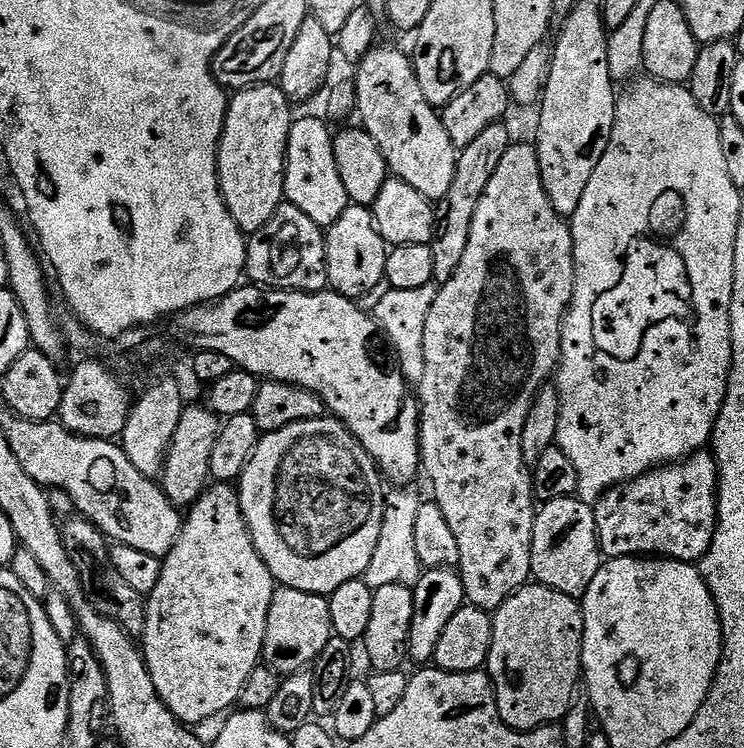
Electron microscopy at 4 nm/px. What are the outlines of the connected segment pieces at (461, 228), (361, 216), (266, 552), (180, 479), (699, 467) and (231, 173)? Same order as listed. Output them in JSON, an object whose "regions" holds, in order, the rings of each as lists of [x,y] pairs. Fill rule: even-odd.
{"regions":[[[[501,122],[494,126],[486,126],[486,130],[482,130],[482,134],[478,134],[478,138],[474,138],[474,142],[470,142],[470,146],[463,148],[457,155],[454,182],[446,197],[448,209],[445,210],[444,216],[442,212],[438,231],[433,235],[430,245],[434,258],[432,279],[437,285],[444,284],[456,273],[462,262],[462,254],[466,254],[466,242],[470,238],[474,210],[478,210],[478,202],[486,190],[486,182],[490,182],[494,170],[498,170],[502,162],[502,154],[506,154],[510,146],[506,125],[507,123]]],[[[352,204],[340,215],[338,222],[327,229],[328,246],[328,282],[331,291],[339,296],[360,298],[367,292],[375,290],[385,283],[384,271],[388,261],[389,245],[384,243],[380,231],[376,228],[376,219],[372,216],[371,207],[363,204]]],[[[335,418],[324,419],[296,420],[285,428],[279,428],[277,432],[261,435],[256,442],[252,457],[246,462],[244,472],[240,475],[238,491],[240,494],[240,509],[245,522],[248,524],[248,533],[252,536],[252,544],[263,558],[264,564],[271,570],[273,577],[285,588],[297,588],[303,592],[315,592],[317,596],[327,597],[334,590],[338,590],[338,586],[342,586],[342,582],[350,582],[363,577],[367,567],[370,566],[370,558],[374,555],[379,531],[382,530],[386,488],[380,485],[382,473],[377,468],[376,461],[360,445],[358,438],[354,438],[354,434],[339,420]]],[[[185,407],[182,418],[178,422],[178,430],[174,430],[174,438],[168,443],[168,455],[164,458],[162,473],[162,489],[173,504],[191,506],[209,487],[212,475],[210,454],[214,454],[214,442],[221,427],[221,417],[217,416],[211,408]]],[[[701,450],[671,464],[657,466],[636,480],[609,490],[595,501],[596,539],[605,557],[647,556],[669,560],[699,562],[704,556],[712,533],[716,531],[716,457]]],[[[275,83],[241,88],[231,97],[224,133],[216,153],[220,193],[238,226],[246,234],[262,230],[285,203],[284,159],[294,119],[293,105]]]]}

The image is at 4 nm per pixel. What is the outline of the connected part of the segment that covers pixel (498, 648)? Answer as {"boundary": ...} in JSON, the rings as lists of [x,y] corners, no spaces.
{"boundary":[[[529,582],[523,588],[513,592],[507,600],[500,603],[499,608],[491,613],[492,618],[492,641],[490,642],[490,654],[486,671],[492,682],[492,690],[496,694],[496,709],[500,715],[500,720],[506,726],[516,729],[518,732],[531,732],[533,728],[543,728],[545,726],[555,725],[563,721],[570,706],[570,698],[574,690],[582,680],[582,665],[580,663],[580,651],[584,645],[584,609],[581,601],[575,596],[567,596],[558,590],[548,588],[545,584],[539,582]]]}

